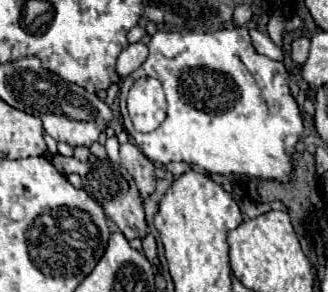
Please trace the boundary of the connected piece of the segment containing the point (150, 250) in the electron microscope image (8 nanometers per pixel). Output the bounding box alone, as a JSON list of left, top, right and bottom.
[143,234,159,266]

